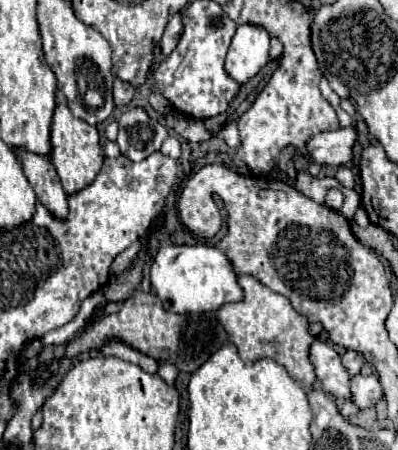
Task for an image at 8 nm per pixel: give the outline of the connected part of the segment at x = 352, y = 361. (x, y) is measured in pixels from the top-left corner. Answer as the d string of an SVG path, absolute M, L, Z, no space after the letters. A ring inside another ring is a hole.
M347 349L347 351L345 351L345 355L343 355L343 365L349 369L351 375L357 375L363 363L365 363L365 359L361 357L361 353L357 353L357 351L353 351L353 349Z

